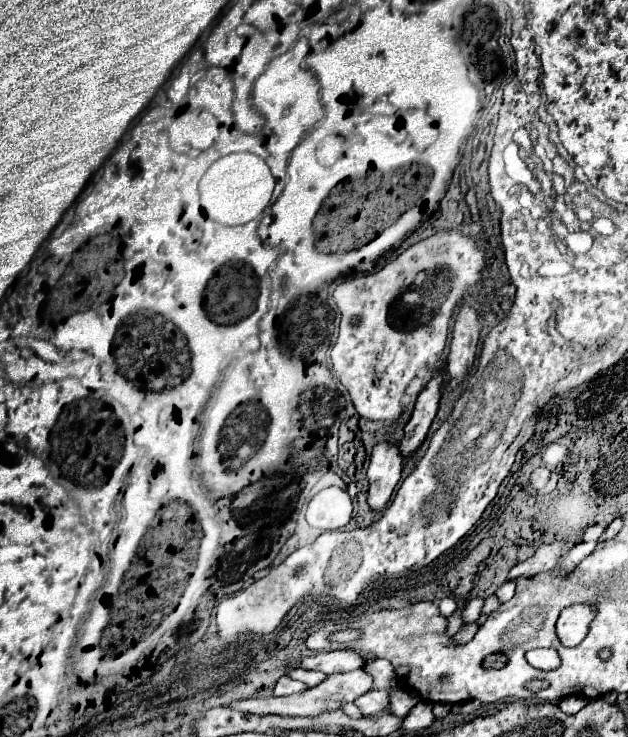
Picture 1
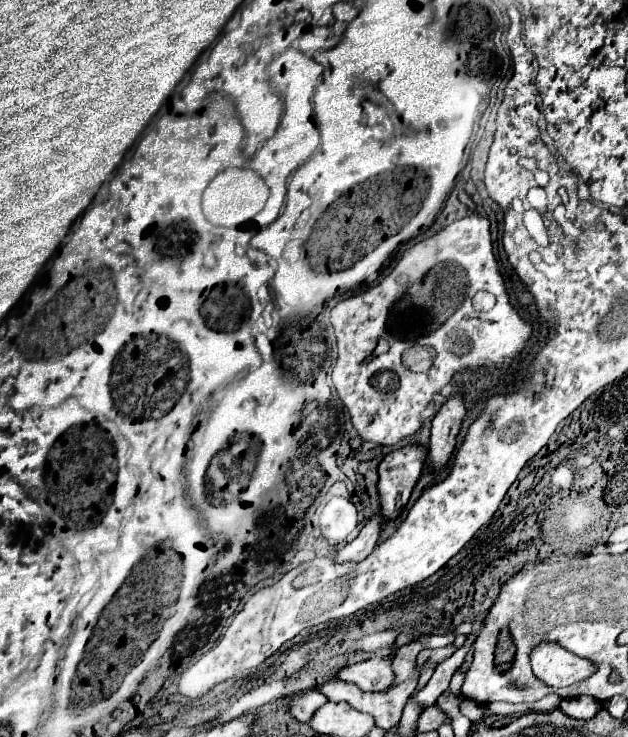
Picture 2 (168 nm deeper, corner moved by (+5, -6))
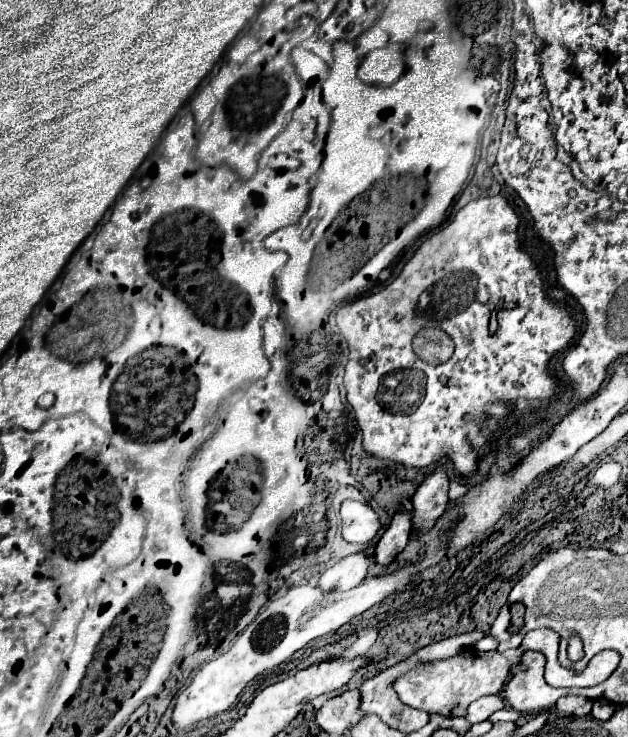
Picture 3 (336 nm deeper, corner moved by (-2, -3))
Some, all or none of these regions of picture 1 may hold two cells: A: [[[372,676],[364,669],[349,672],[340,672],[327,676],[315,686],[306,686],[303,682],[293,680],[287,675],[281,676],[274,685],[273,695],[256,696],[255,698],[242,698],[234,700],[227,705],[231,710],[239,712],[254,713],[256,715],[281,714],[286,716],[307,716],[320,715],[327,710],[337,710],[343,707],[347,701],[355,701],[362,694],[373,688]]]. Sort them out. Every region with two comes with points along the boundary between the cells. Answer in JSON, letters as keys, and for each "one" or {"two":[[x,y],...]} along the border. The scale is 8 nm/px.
{"A":{"two":[[309,687],[287,695],[273,695]]}}

